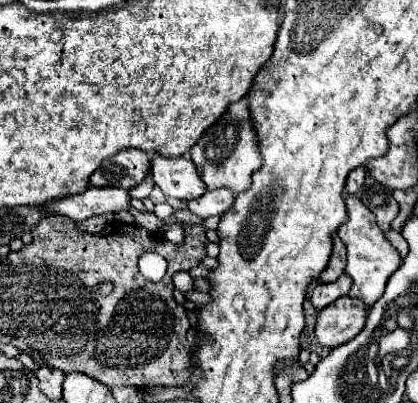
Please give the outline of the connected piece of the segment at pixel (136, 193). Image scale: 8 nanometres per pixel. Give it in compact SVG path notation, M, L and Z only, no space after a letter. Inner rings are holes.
M147 174L145 180L135 188L129 190L129 196L132 199L143 200L144 198L148 197L150 192L153 190L154 182L153 179L149 174Z

